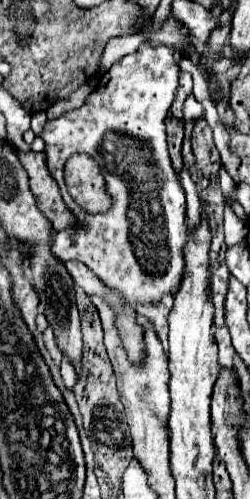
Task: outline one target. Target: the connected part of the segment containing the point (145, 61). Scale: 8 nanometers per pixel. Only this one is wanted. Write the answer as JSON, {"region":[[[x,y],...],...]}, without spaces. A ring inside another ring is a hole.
{"region":[[[143,44],[131,56],[125,56],[105,72],[103,80],[89,94],[89,98],[81,108],[69,110],[55,120],[47,120],[41,132],[41,138],[47,144],[45,154],[47,154],[49,172],[57,180],[65,204],[71,208],[77,222],[81,222],[71,230],[59,230],[55,234],[53,254],[57,254],[57,258],[61,258],[63,262],[79,260],[87,264],[105,284],[121,290],[121,294],[125,294],[125,298],[129,298],[133,306],[159,304],[163,296],[175,294],[185,272],[185,256],[183,256],[183,248],[187,242],[185,192],[179,174],[171,164],[169,150],[167,150],[167,134],[165,134],[165,116],[175,100],[179,72],[181,68],[175,60],[175,52],[169,46],[161,44],[151,48],[151,44]],[[79,152],[87,152],[89,156],[93,156],[103,170],[107,192],[113,196],[113,206],[105,214],[83,212],[65,188],[65,178],[63,178],[65,162],[71,154],[79,154]]]}

